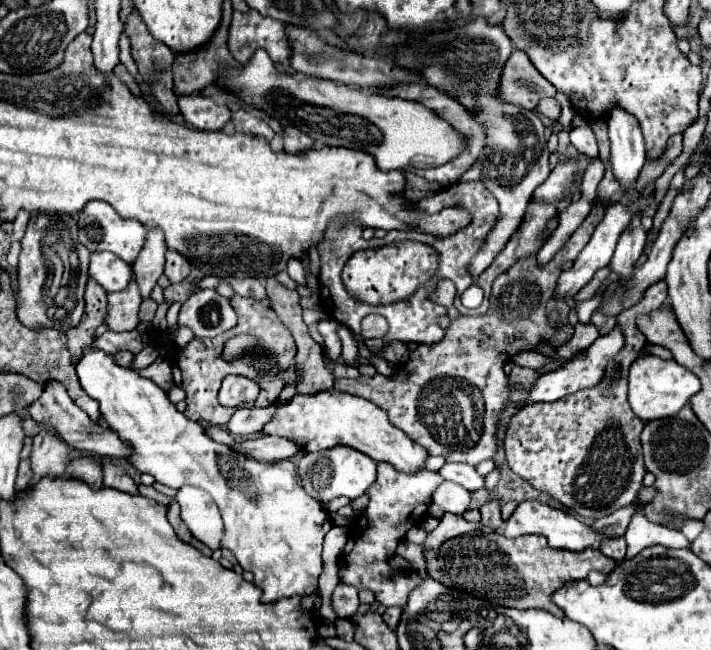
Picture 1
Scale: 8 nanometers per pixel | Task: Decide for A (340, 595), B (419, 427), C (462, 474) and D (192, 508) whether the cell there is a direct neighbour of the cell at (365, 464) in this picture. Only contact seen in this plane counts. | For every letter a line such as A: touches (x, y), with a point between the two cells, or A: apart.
A: apart
B: apart
C: apart
D: apart

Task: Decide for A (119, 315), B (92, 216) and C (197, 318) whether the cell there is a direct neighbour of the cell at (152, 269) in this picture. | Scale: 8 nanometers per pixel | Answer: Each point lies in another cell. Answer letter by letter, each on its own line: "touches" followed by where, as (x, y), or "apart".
A: touches (137, 286)
B: touches (141, 247)
C: apart

